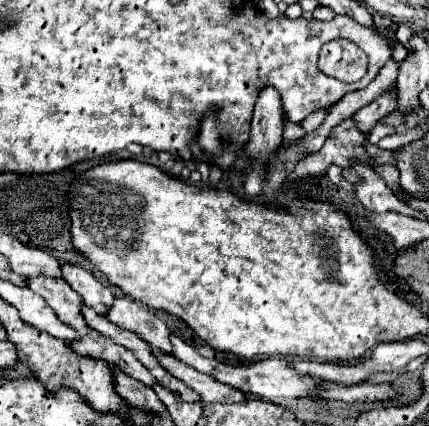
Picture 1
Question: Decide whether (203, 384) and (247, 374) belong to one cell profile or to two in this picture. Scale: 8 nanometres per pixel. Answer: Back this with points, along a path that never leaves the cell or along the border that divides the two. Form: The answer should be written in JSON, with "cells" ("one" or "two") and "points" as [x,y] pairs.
{"cells":"two","points":[[172,354],[178,360],[190,365],[198,372],[210,375],[217,379],[217,381],[231,385],[231,387],[239,389],[239,391],[244,393]]}

